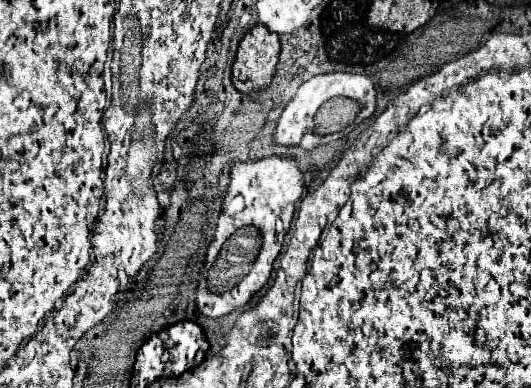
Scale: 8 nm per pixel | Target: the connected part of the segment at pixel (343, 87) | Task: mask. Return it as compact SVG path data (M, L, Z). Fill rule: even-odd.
M332 72L332 74L320 74L320 76L314 76L310 80L306 80L296 96L288 102L288 106L284 108L282 116L278 118L276 122L276 130L274 130L274 136L272 136L272 144L274 146L284 146L284 148L304 148L304 150L312 150L316 146L322 146L322 144L328 144L328 142L334 142L334 140L340 140L342 136L346 136L346 132L350 132L356 124L360 124L362 120L370 118L372 112L376 108L376 88L374 88L374 82L368 78L368 76L360 76L360 74L346 74L346 72ZM334 96L344 96L344 98L352 98L360 104L360 112L354 120L354 124L350 128L344 130L344 134L332 134L332 136L316 136L312 132L314 128L314 114L316 110L330 98Z

